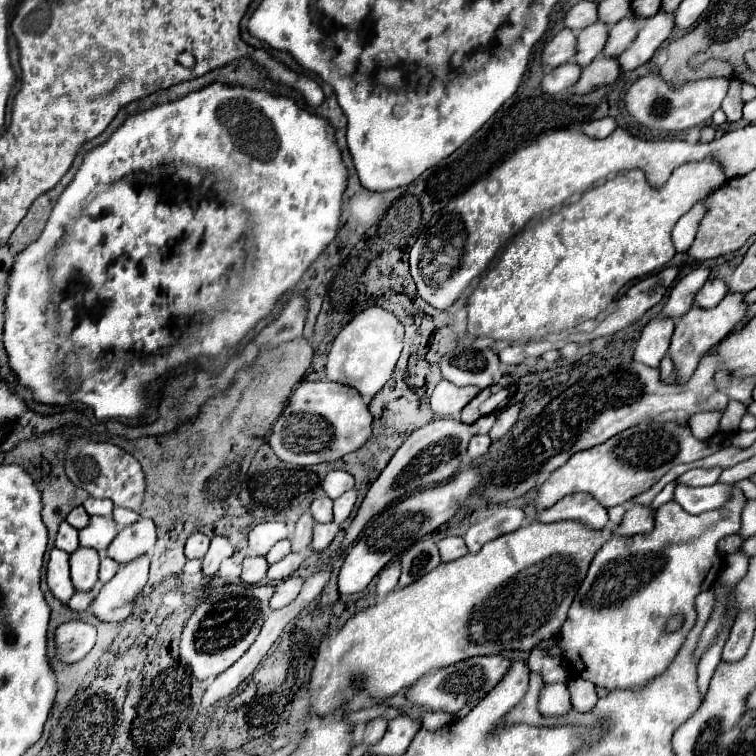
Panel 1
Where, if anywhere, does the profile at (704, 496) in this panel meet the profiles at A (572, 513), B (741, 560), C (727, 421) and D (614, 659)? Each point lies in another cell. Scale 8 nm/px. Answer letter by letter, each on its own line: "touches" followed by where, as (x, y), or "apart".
A: apart
B: apart
C: apart
D: touches (703, 511)

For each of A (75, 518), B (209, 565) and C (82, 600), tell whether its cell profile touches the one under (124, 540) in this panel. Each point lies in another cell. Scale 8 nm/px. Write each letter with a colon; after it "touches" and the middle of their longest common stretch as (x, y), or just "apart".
A: apart
B: apart
C: apart

